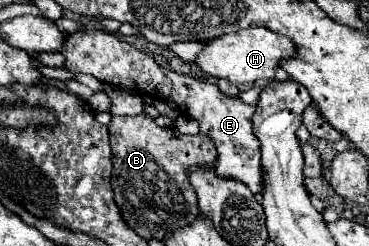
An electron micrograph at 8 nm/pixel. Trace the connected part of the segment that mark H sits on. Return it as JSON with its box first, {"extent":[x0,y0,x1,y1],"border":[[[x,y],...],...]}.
{"extent":[194,27,294,85],"border":[[[248,27],[236,33],[228,33],[204,43],[204,49],[194,59],[194,63],[208,75],[218,79],[228,79],[234,85],[258,83],[274,79],[274,71],[280,59],[294,55],[294,43],[266,27]]]}

